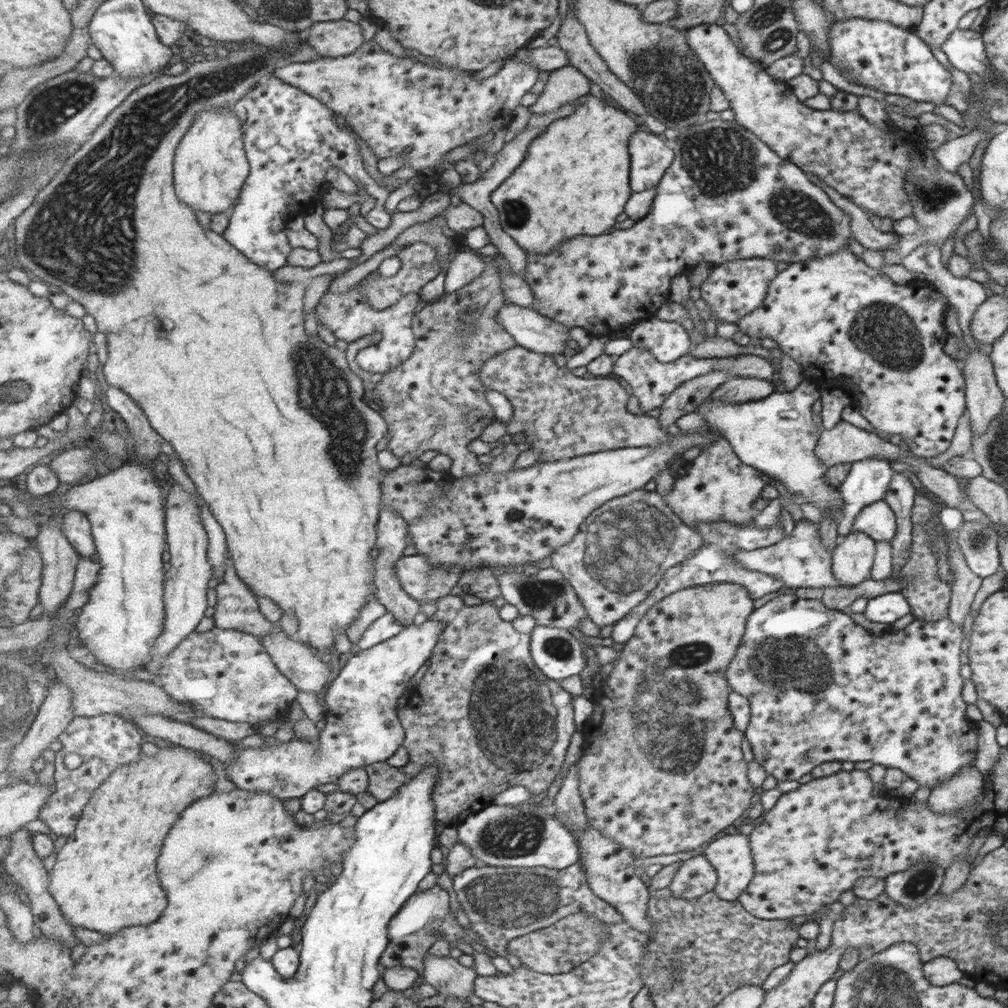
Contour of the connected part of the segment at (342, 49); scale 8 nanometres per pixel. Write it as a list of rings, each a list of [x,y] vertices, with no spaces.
[[[349,20],[316,23],[307,31],[308,43],[322,57],[338,57],[357,52],[364,43],[363,30]]]

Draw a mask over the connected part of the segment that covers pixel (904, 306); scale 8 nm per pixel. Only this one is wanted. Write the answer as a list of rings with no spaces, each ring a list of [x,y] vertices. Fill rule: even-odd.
[[[848,249],[838,250],[833,254],[813,258],[801,262],[788,263],[787,267],[775,276],[769,284],[767,296],[764,304],[753,310],[751,314],[745,315],[736,322],[738,330],[754,339],[771,338],[779,346],[779,350],[787,354],[793,362],[801,367],[804,380],[808,380],[819,392],[832,387],[842,387],[845,394],[849,395],[851,405],[855,406],[859,414],[882,435],[899,435],[908,446],[914,456],[930,458],[937,456],[949,446],[951,437],[957,426],[957,420],[965,411],[964,392],[965,380],[963,369],[959,362],[952,360],[943,353],[941,344],[945,340],[945,330],[943,322],[939,318],[947,310],[947,297],[943,293],[937,292],[931,286],[923,282],[906,283],[896,285],[889,277],[881,273],[878,269],[867,266],[861,259],[857,259]]]

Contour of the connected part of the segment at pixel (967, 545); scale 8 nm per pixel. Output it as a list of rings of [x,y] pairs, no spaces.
[[[963,521],[957,529],[956,543],[970,571],[984,580],[999,568],[997,529],[977,521]]]

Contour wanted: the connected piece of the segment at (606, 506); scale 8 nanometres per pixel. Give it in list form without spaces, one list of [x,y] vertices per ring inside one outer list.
[[[642,489],[609,500],[588,516],[573,542],[554,553],[551,566],[558,568],[573,585],[581,596],[588,617],[599,629],[624,619],[625,615],[643,602],[648,592],[664,578],[665,571],[703,546],[703,537],[693,524],[685,524],[682,517],[672,512],[663,501],[665,496],[661,496],[660,493]]]

